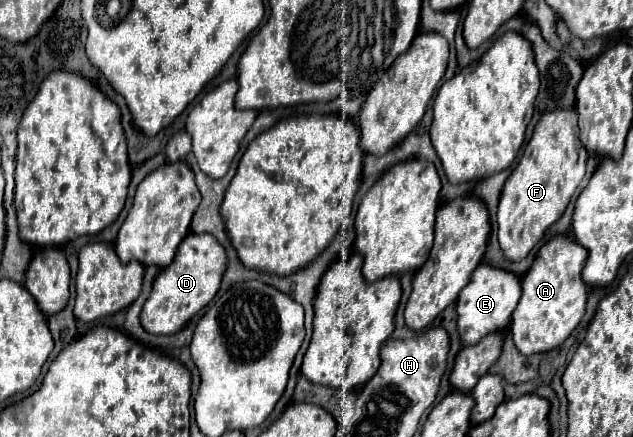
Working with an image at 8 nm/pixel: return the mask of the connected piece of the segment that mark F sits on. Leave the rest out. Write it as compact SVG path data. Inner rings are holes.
M552 110L552 112L542 114L538 124L534 126L534 134L532 134L530 142L524 148L522 160L518 162L518 166L514 168L514 172L508 176L508 180L504 184L500 206L498 206L498 240L500 240L500 246L506 252L508 260L516 262L516 260L526 258L528 252L540 242L546 228L550 228L564 214L572 194L576 192L578 184L584 178L586 158L588 158L588 152L584 150L584 146L578 140L576 110Z

